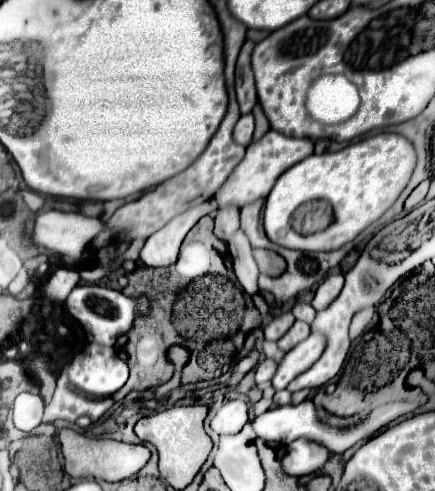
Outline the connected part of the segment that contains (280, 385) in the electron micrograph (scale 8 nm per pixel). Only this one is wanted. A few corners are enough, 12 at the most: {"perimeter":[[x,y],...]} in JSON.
{"perimeter":[[311,332],[279,362],[275,390],[319,360],[327,346],[321,332]]}

